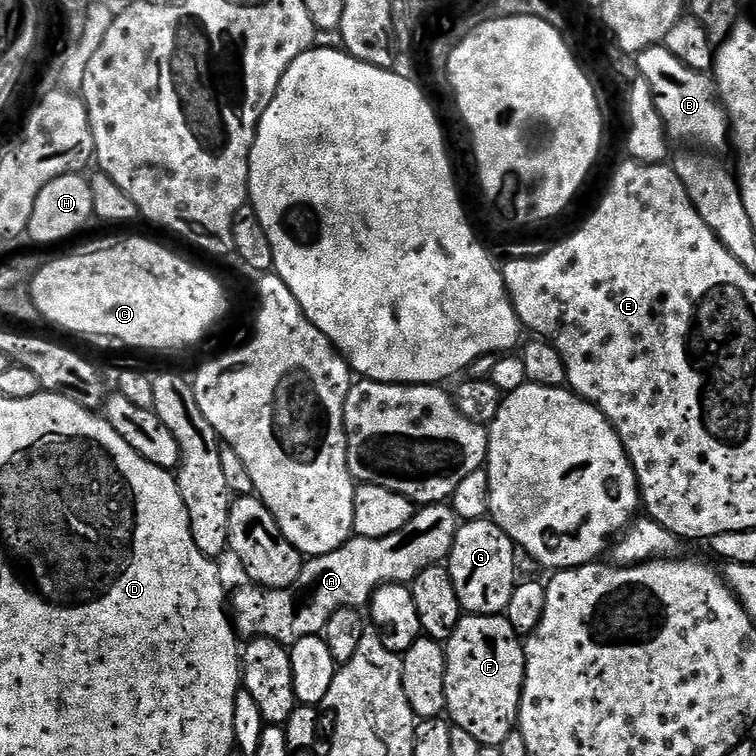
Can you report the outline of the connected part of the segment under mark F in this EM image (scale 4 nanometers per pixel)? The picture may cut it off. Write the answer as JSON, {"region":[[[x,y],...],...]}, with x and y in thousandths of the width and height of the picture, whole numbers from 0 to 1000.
{"region":[[[623,812],[610,813],[608,821],[603,832],[598,835],[597,841],[590,848],[590,947],[602,962],[618,966],[627,976],[632,976],[632,981],[642,989],[660,989],[664,981],[669,981],[669,976],[675,976],[675,971],[684,967],[685,954],[688,950],[688,925],[690,923],[690,913],[693,911],[693,854],[690,851],[689,837],[680,833],[680,828],[675,824],[671,813],[659,815],[626,815]]]}

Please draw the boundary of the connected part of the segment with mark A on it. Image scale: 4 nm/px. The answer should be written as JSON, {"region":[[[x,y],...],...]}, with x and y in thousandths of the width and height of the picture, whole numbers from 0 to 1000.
{"region":[[[566,664],[526,706],[511,706],[511,712],[471,709],[437,733],[411,737],[398,751],[397,763],[378,778],[323,770],[304,788],[310,829],[319,843],[351,841],[377,854],[389,853],[406,841],[425,840],[431,823],[437,823],[447,807],[480,806],[507,772],[540,772],[558,754],[591,742],[608,696],[597,665]]]}

